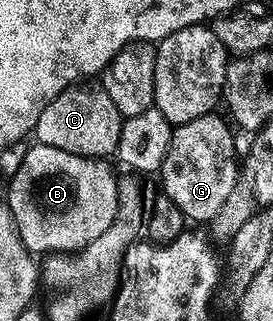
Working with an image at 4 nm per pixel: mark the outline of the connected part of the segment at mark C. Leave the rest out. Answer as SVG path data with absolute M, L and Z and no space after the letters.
M70 86L62 93L58 93L54 101L45 105L42 117L38 117L36 122L35 142L42 147L62 149L66 153L74 153L87 159L115 156L122 117L114 101L110 101L110 97L104 92L103 86L84 86Z

